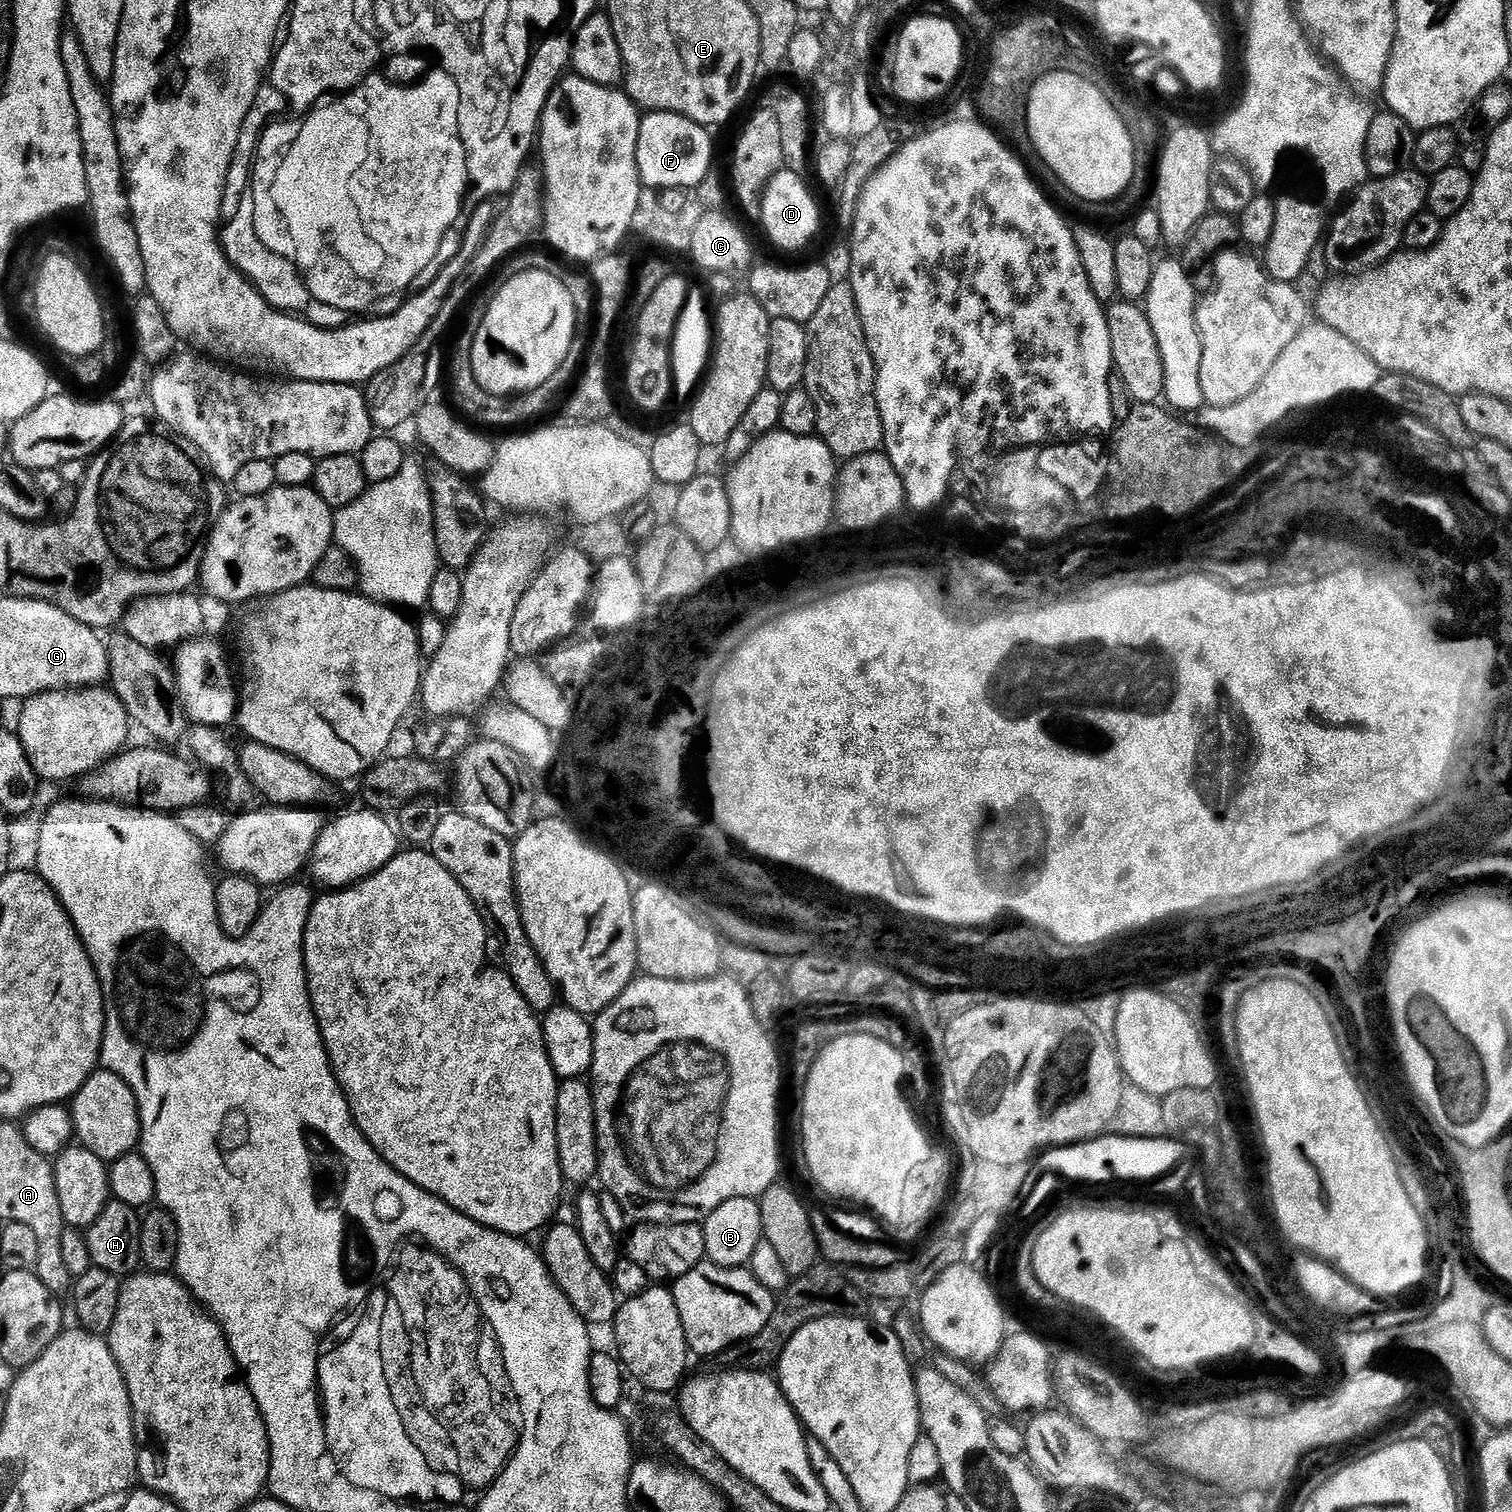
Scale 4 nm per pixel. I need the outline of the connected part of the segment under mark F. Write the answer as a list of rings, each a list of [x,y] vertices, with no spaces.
[[[649,111],[641,115],[636,151],[641,185],[655,190],[695,189],[714,166],[712,135],[713,133],[704,125],[696,124],[690,118],[679,116],[676,112]]]

